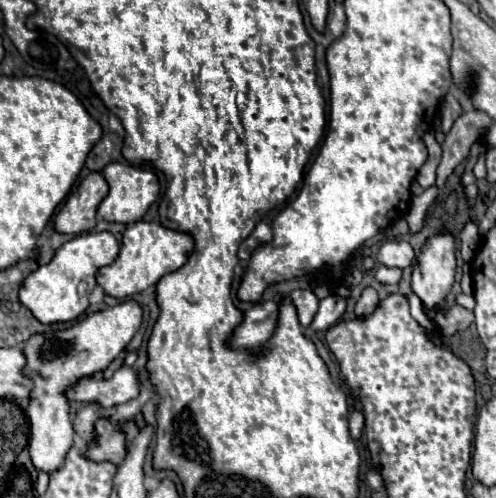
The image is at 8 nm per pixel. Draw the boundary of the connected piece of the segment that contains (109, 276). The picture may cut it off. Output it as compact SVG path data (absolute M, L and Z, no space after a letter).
M136 221L126 227L124 239L122 239L122 249L120 249L116 261L102 267L96 275L96 281L104 289L106 295L116 297L116 299L126 299L126 297L132 297L132 295L156 285L160 281L160 277L164 277L166 273L180 269L188 261L192 251L194 251L192 235L188 235L184 231L168 229L168 227L164 227L160 223L152 223L152 221Z

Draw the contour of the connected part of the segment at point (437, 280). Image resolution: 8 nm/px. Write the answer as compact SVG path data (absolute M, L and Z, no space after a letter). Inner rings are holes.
M438 233L436 237L430 237L412 269L412 291L420 297L426 311L432 311L446 301L454 283L454 267L452 235Z

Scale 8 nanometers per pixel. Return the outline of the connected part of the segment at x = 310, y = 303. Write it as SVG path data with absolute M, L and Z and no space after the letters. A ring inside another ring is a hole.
M296 289L296 291L292 291L288 297L290 297L292 305L296 307L300 325L302 325L302 327L308 327L310 321L312 321L312 317L316 315L316 307L318 307L316 295L314 295L310 289Z

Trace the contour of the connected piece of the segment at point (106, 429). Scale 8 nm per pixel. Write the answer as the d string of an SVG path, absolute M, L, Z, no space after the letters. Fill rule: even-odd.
M100 417L94 423L94 439L88 443L84 455L88 455L88 459L96 463L110 461L114 465L120 465L124 461L126 449L128 449L126 433L110 419Z

